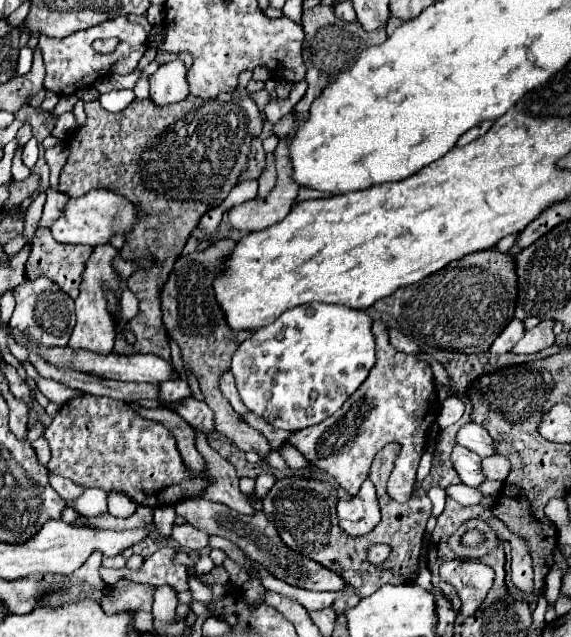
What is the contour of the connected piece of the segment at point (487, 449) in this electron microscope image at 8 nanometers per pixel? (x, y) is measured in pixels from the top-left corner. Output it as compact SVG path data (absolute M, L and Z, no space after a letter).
M470 422L470 424L460 428L460 432L458 432L458 444L466 446L468 450L476 452L482 458L498 454L494 450L494 440L490 438L490 434L484 430L484 426L478 426L474 422Z

